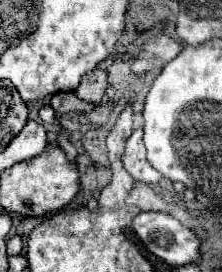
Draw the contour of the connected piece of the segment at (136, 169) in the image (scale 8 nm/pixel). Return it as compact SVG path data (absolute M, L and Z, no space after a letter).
M135 130L129 136L129 140L125 144L125 152L123 152L123 166L133 176L133 180L137 180L137 182L157 184L161 180L161 174L157 170L153 170L145 158L143 130Z

